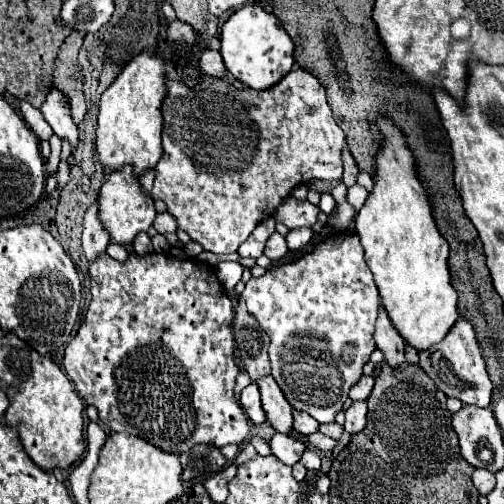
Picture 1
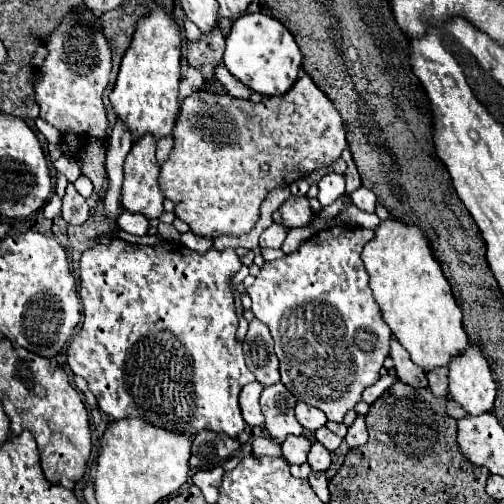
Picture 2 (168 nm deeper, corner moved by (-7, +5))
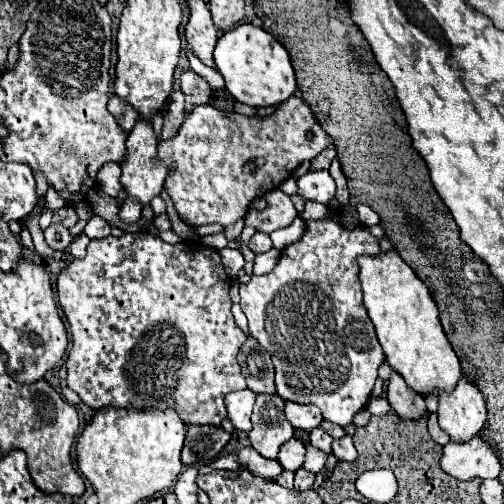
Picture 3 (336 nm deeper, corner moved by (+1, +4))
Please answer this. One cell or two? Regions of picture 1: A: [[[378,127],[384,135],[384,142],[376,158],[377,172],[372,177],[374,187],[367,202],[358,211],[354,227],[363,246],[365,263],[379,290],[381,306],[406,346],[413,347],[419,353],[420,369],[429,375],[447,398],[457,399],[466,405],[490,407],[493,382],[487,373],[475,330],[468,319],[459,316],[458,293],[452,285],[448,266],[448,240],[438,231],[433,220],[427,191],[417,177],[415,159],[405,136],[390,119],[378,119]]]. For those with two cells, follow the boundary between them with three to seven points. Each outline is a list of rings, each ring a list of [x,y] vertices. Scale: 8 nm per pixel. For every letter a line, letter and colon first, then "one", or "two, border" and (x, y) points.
A: two, border (460, 317), (442, 339), (419, 354)

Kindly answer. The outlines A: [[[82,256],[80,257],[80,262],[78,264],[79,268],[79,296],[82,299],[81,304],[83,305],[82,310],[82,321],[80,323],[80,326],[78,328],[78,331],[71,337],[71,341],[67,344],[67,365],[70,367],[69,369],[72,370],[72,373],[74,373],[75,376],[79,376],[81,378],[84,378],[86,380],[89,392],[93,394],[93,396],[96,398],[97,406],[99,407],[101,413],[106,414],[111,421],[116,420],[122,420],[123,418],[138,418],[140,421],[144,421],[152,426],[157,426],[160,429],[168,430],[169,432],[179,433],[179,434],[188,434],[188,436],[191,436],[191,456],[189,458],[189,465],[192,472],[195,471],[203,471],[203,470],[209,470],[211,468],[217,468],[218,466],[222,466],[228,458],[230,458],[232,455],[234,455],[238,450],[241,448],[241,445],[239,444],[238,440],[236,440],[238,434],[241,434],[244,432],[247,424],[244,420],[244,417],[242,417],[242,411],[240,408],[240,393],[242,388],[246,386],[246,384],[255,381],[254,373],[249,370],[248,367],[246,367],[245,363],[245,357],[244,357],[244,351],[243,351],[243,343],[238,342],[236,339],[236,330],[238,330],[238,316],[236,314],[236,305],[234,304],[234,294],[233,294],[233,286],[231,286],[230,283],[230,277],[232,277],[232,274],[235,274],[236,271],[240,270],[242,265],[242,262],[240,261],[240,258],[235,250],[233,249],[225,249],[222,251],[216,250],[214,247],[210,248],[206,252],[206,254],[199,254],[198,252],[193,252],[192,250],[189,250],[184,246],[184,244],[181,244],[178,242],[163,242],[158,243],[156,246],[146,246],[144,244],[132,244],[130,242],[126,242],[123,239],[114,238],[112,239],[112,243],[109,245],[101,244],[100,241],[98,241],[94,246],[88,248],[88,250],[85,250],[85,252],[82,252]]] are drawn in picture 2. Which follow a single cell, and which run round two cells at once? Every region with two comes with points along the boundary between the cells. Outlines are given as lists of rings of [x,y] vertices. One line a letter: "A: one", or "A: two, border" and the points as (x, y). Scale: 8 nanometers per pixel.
A: two, border (192, 438), (201, 429), (220, 431), (235, 438)

